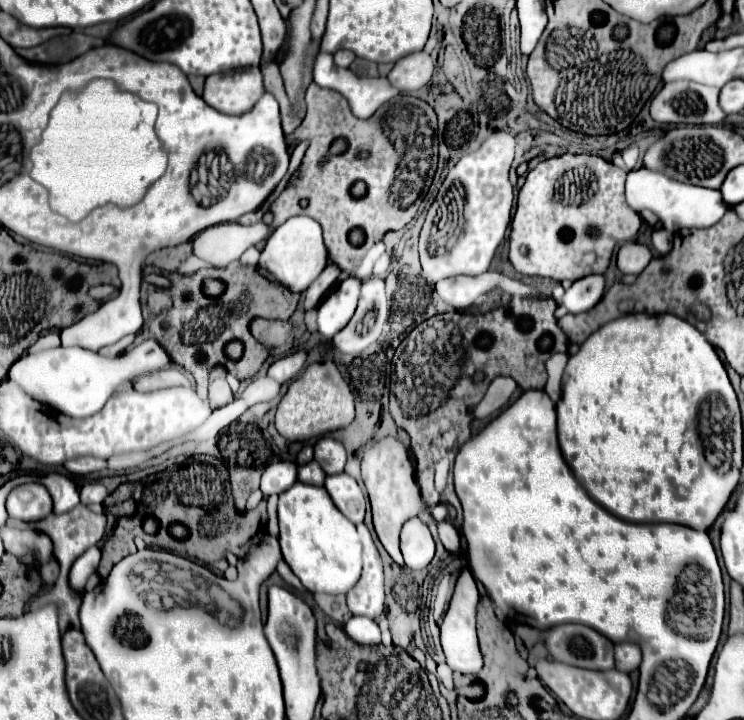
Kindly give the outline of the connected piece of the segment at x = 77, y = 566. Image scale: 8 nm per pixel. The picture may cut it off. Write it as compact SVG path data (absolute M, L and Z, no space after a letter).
M92 546L90 550L86 550L86 552L74 562L74 566L72 566L70 574L72 574L72 572L80 572L80 574L78 574L78 580L74 580L74 578L70 576L70 588L72 588L74 592L84 594L86 582L88 582L90 574L92 574L92 572L96 572L98 562L100 562L100 560L101 550L98 550L98 546Z

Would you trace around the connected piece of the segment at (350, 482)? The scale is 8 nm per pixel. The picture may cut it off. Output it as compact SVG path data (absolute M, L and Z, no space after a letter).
M344 472L328 476L324 488L328 490L336 508L342 514L346 514L348 520L352 520L356 524L358 518L364 518L366 500L364 500L364 494L362 494L358 482L352 476L348 476Z

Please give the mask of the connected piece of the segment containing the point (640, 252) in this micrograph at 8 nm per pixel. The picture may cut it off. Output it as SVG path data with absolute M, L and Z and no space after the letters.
M626 242L618 250L618 268L622 274L640 274L650 260L652 260L650 250L636 242Z

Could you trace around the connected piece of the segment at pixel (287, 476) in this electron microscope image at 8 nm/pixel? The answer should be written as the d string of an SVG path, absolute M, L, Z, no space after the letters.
M274 462L266 466L262 474L260 490L268 498L270 494L282 494L296 482L296 464L292 462Z

